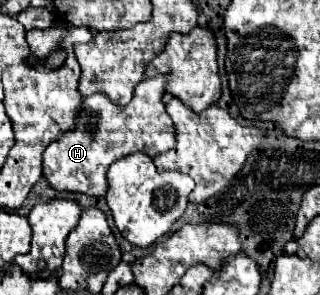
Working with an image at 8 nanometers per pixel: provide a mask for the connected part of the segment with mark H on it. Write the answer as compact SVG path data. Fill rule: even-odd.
M167 76L141 80L127 106L115 106L105 94L93 94L83 100L83 110L77 118L77 130L65 132L57 142L49 144L43 152L43 176L57 192L77 192L101 198L107 194L107 170L109 166L133 152L143 152L155 158L175 148L175 128L165 112L165 82ZM87 116L95 118L95 132L87 128Z

